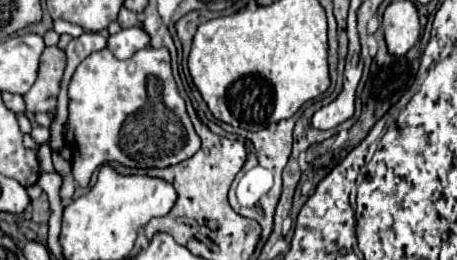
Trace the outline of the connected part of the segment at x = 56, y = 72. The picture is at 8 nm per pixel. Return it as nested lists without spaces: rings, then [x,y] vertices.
[[[46,47],[40,57],[38,79],[32,85],[32,89],[24,95],[28,111],[32,113],[54,111],[64,69],[66,69],[66,53],[58,47]]]

